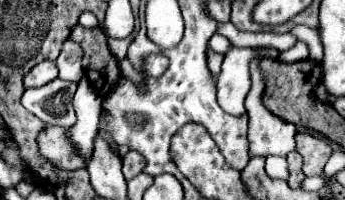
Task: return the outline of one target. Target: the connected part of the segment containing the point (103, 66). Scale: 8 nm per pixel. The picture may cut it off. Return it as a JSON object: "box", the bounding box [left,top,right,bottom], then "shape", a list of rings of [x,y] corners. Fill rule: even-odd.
{"box":[69,25,121,97],"shape":[[[75,25],[71,29],[69,39],[83,47],[83,69],[91,83],[95,85],[95,89],[99,91],[99,95],[105,97],[121,73],[101,29],[99,27],[85,29],[81,25]]]}

